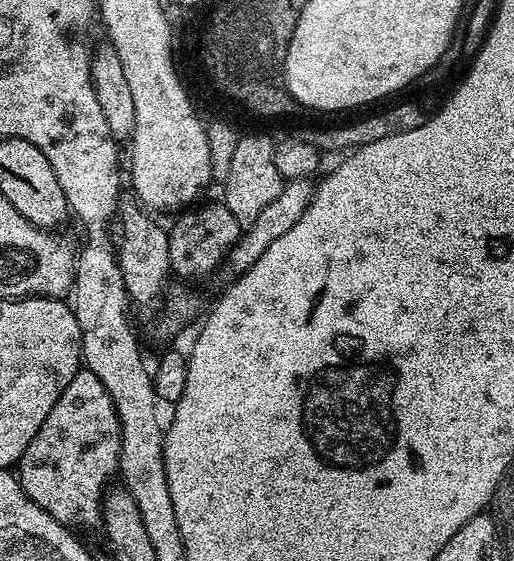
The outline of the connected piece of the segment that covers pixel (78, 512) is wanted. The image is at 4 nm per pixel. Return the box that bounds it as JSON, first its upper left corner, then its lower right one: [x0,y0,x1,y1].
[19,368,121,526]

